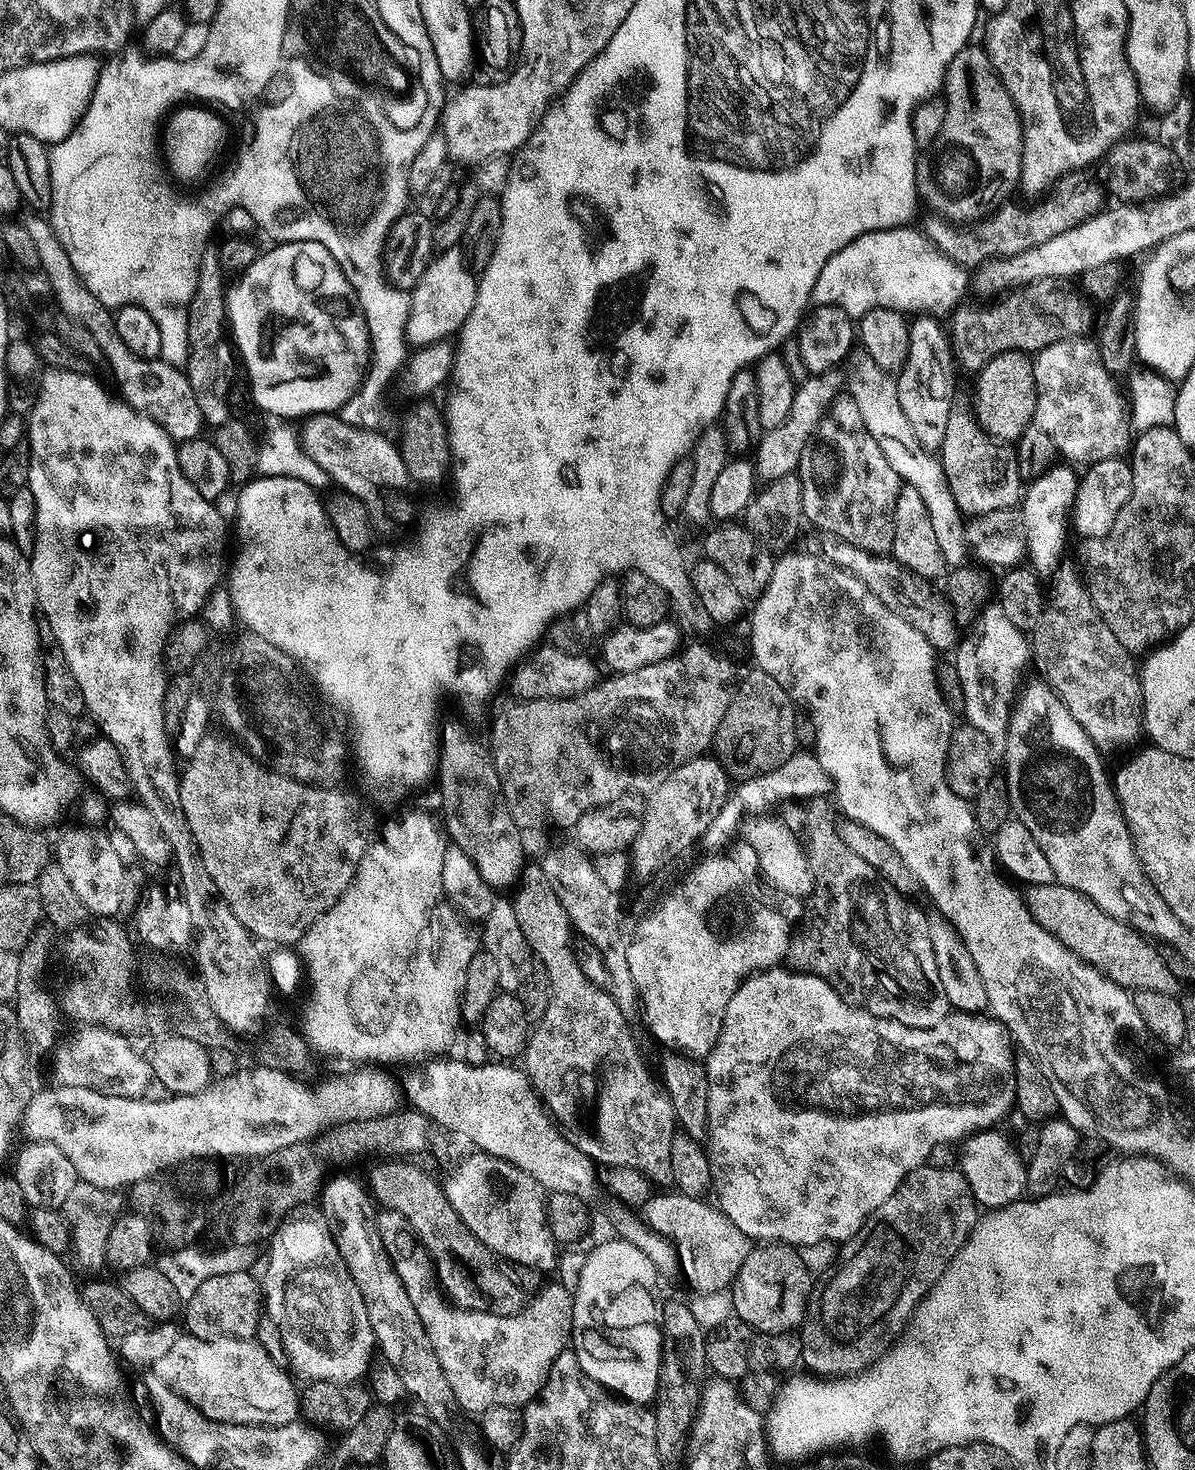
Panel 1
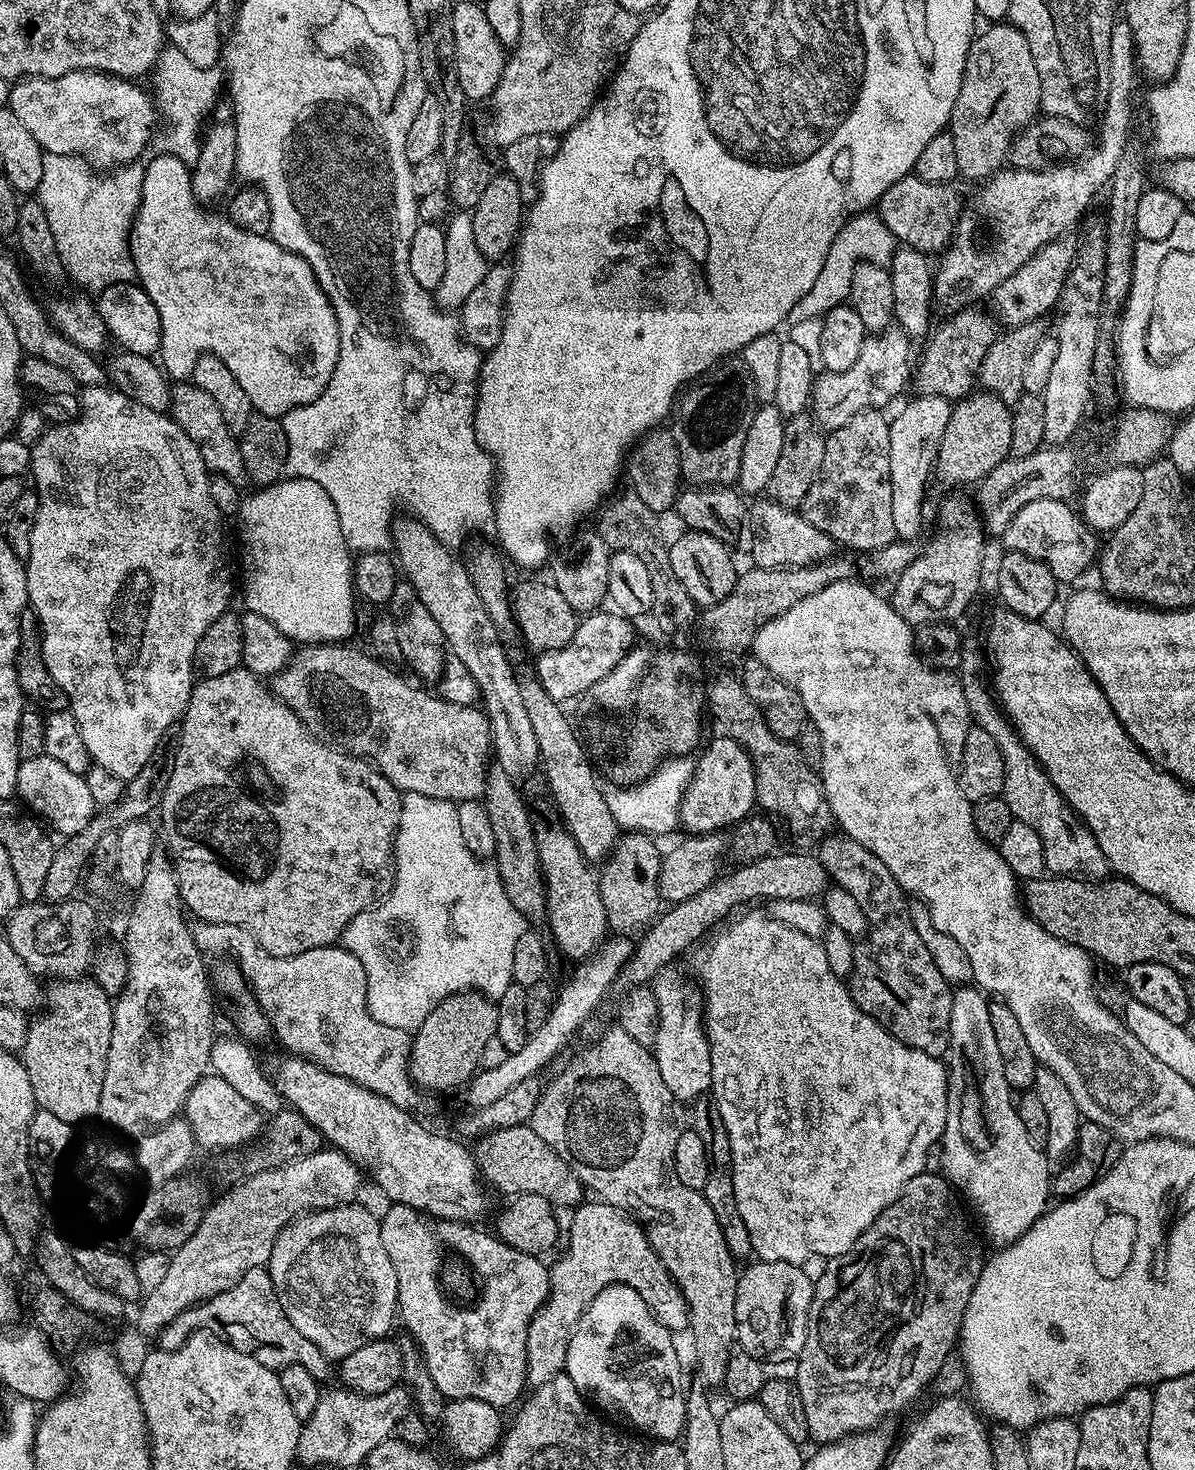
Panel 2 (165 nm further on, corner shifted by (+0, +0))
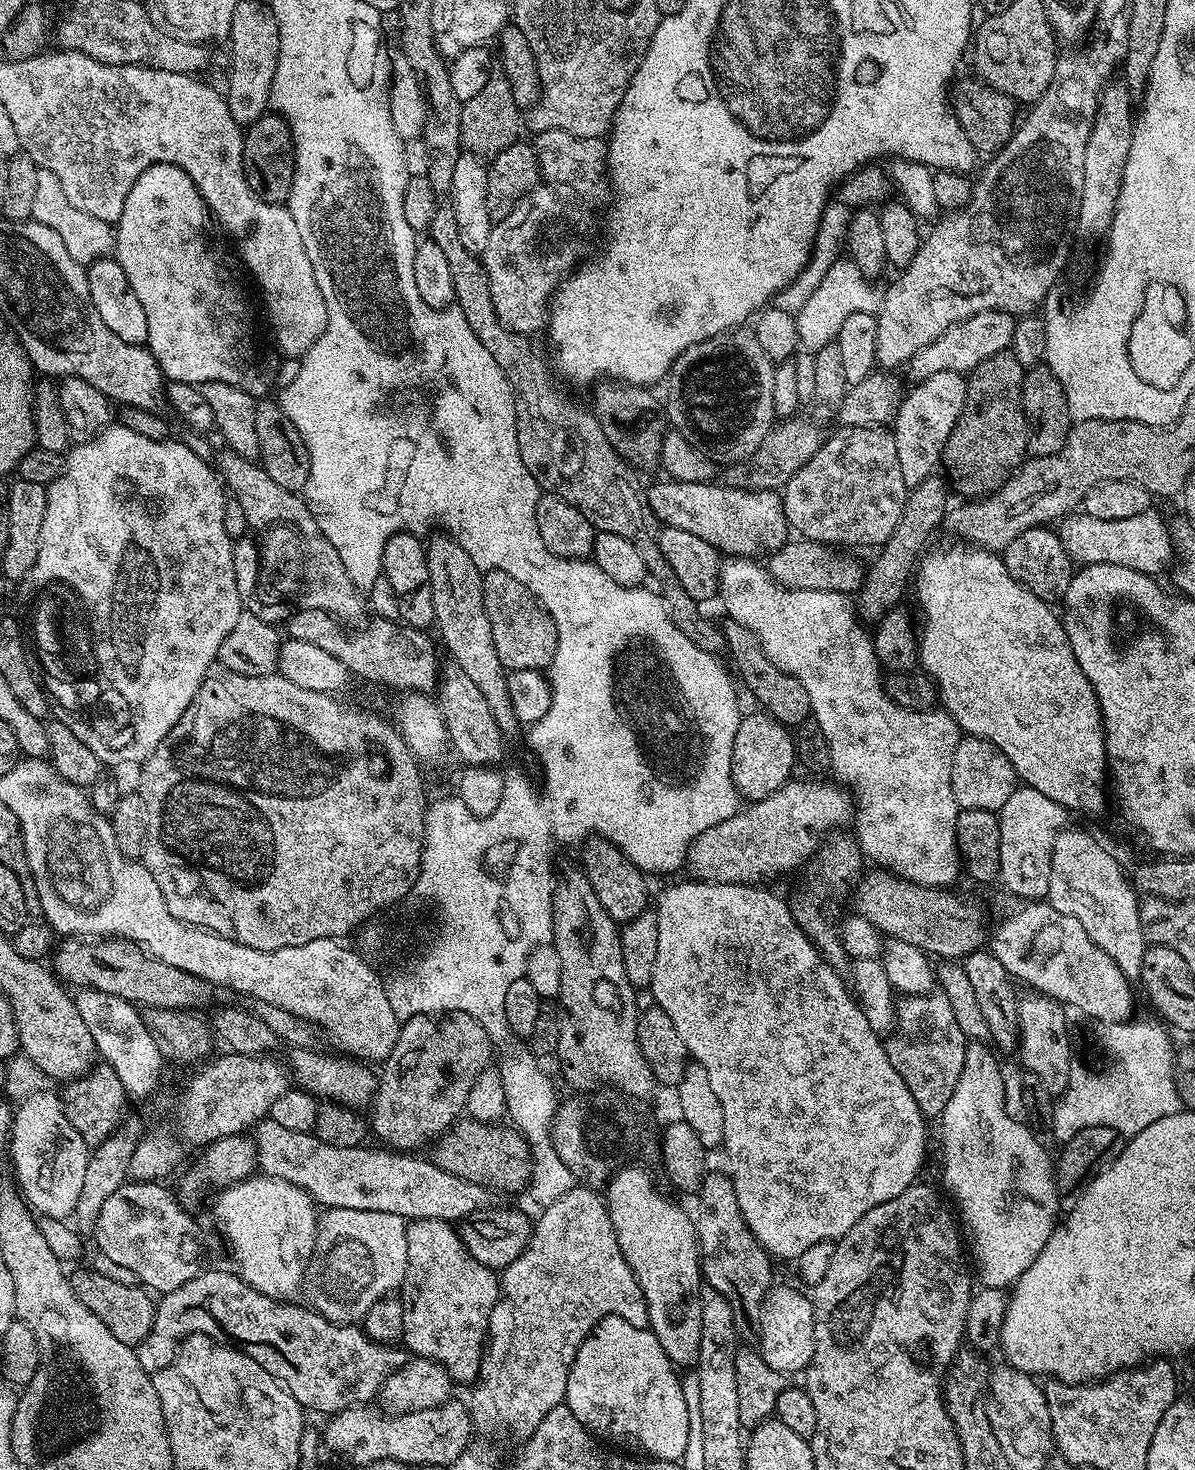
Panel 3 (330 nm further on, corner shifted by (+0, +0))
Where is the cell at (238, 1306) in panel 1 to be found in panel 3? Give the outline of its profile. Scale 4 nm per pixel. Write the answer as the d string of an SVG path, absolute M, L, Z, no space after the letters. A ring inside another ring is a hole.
M204 1270L190 1282L186 1282L186 1286L178 1286L178 1290L163 1293L156 1300L154 1326L150 1326L150 1334L146 1334L146 1338L142 1338L142 1342L135 1345L136 1357L138 1362L142 1362L142 1370L155 1374L170 1366L170 1362L174 1362L178 1345L186 1337L223 1338L230 1342L231 1347L254 1358L254 1362L258 1362L262 1370L266 1370L274 1379L280 1381L301 1408L309 1413L328 1412L327 1414L367 1405L379 1395L380 1387L386 1382L386 1378L390 1378L390 1374L394 1374L408 1363L410 1356L403 1347L371 1340L363 1327L355 1324L331 1324L325 1316L321 1316L311 1307L299 1308L298 1305L296 1302L275 1300L254 1290L254 1286L250 1286L235 1271Z

